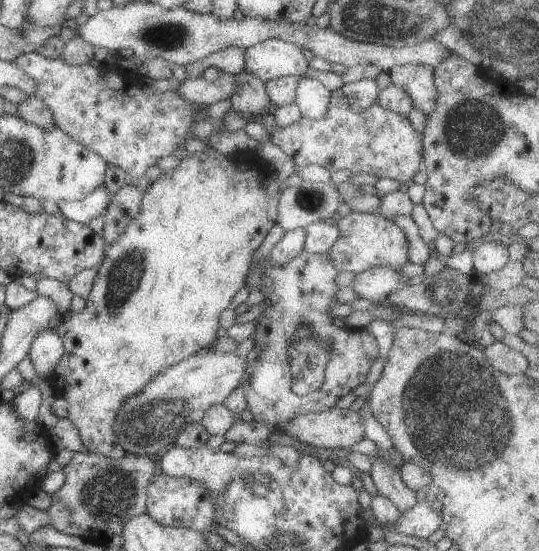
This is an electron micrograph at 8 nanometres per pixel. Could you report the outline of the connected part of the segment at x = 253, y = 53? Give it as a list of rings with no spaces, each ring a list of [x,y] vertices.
[[[267,39],[263,42],[254,44],[244,51],[245,70],[255,74],[264,83],[268,80],[296,76],[305,76],[307,72],[308,61],[303,55],[303,49],[295,43],[287,42],[281,39]]]

